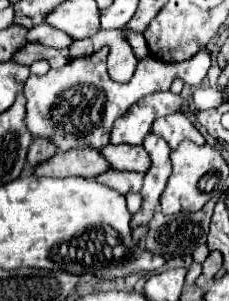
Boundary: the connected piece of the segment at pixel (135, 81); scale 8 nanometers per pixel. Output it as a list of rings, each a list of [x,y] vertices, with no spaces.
[[[102,46],[90,56],[74,58],[62,70],[50,70],[44,76],[30,74],[24,84],[24,96],[28,100],[26,106],[26,124],[34,136],[50,136],[58,148],[102,148],[110,142],[110,130],[118,116],[124,116],[126,110],[136,104],[142,96],[150,92],[168,90],[174,78],[182,78],[184,84],[198,86],[202,84],[208,68],[210,68],[210,52],[202,48],[190,60],[168,64],[148,56],[138,62],[134,78],[128,84],[118,84],[108,76],[106,70],[108,46]]]

